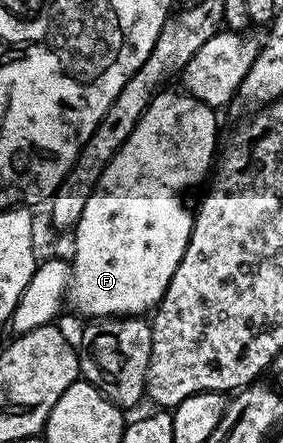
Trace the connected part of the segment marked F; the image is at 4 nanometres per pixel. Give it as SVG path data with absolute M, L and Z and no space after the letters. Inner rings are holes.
M163 89L155 95L148 105L144 117L140 117L136 129L132 129L128 141L124 141L124 145L116 153L116 157L112 157L108 169L104 169L104 173L92 193L92 197L88 197L88 205L84 205L84 213L80 213L78 226L72 232L72 238L74 238L74 259L72 258L70 263L70 287L66 291L66 303L69 310L71 307L76 314L83 315L83 320L93 321L111 317L142 317L147 313L153 312L164 297L164 293L172 281L172 273L176 273L176 265L180 265L180 257L184 257L184 253L188 249L188 241L192 237L192 229L194 228L195 212L191 208L190 211L186 208L186 203L182 200L182 194L189 187L196 186L205 177L206 170L210 167L210 158L213 157L214 146L218 143L218 119L214 116L217 115L215 108L210 107L207 103L193 99L181 90L169 90Z

